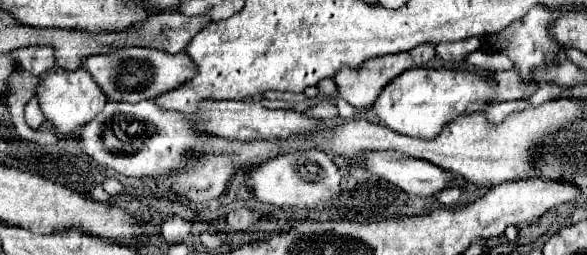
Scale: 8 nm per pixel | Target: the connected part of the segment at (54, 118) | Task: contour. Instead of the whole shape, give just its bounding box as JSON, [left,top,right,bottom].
[36,71,106,137]

